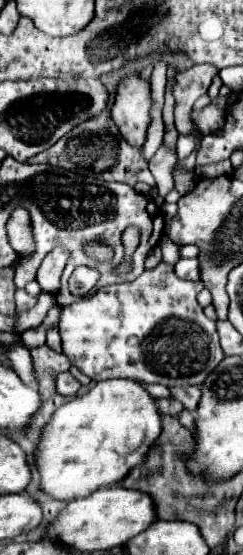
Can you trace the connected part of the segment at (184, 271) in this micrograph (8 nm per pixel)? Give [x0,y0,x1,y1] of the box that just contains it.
[174,258,200,280]

